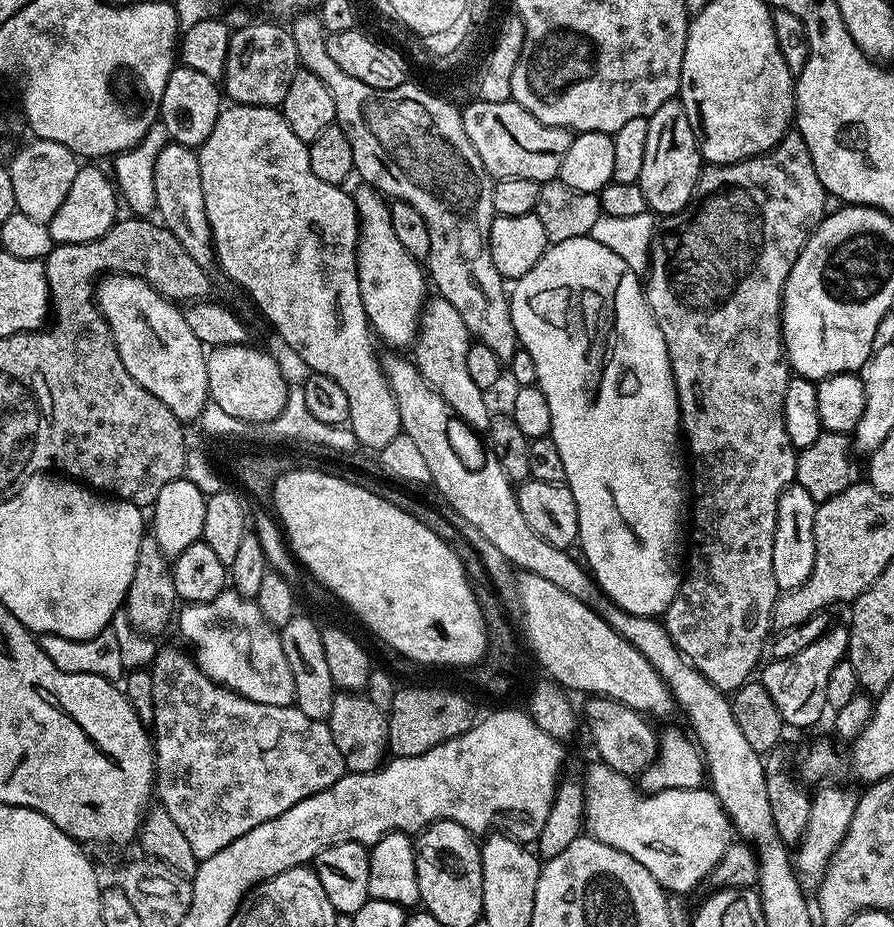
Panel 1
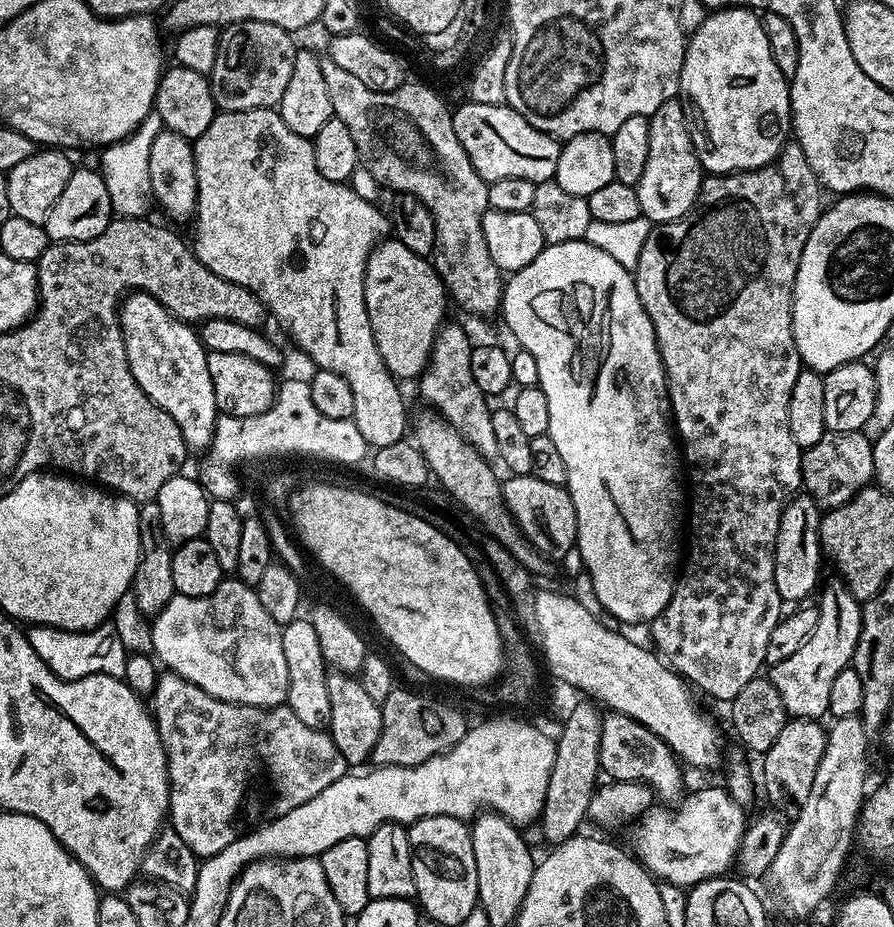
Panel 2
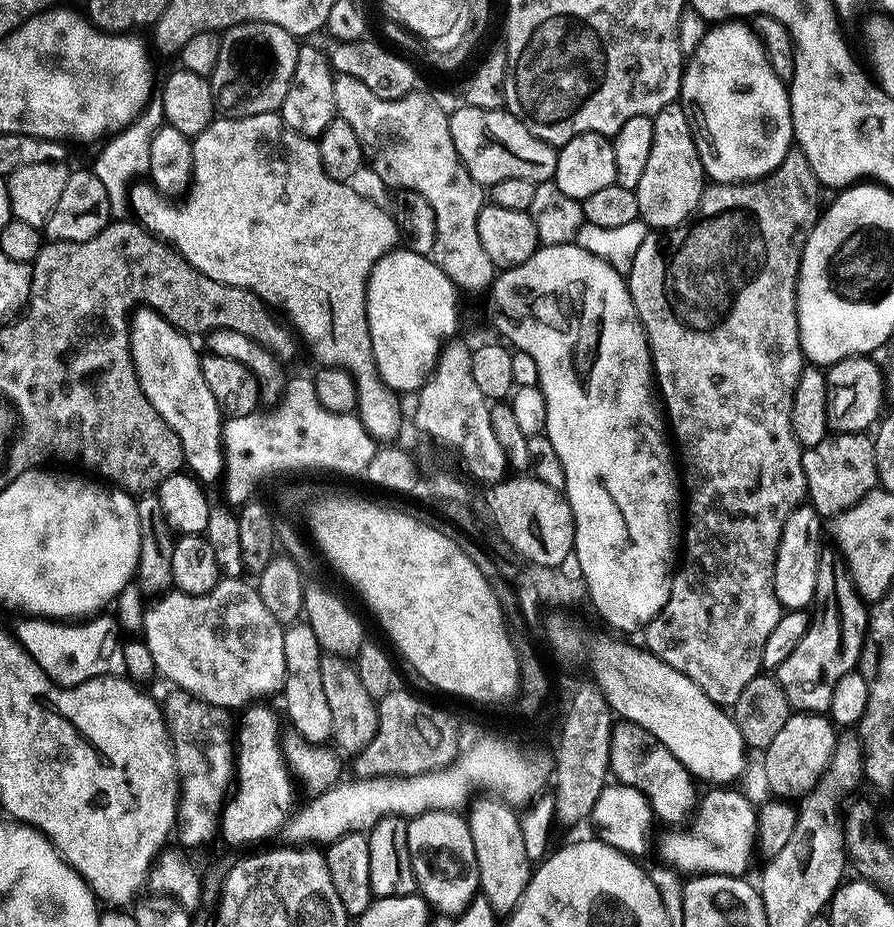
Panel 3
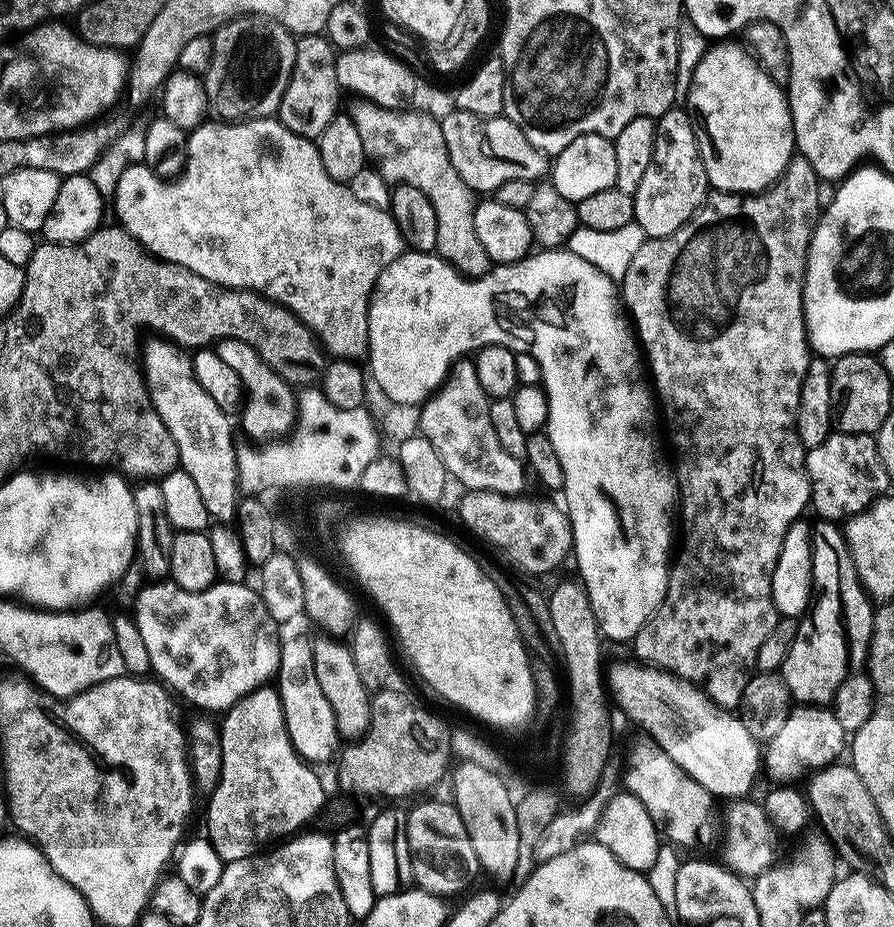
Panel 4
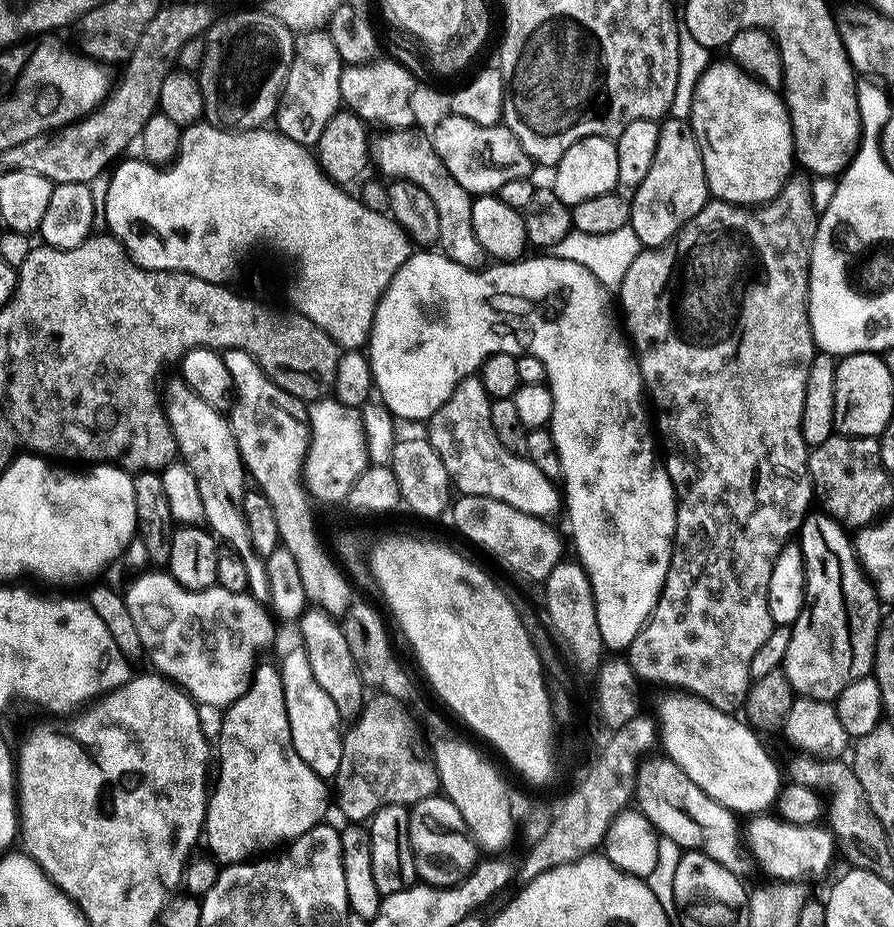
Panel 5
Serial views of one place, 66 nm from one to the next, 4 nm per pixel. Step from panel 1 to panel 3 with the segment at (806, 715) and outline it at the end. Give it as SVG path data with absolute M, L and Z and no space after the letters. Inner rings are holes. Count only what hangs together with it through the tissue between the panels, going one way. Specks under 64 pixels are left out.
M824 546L820 550L820 561L816 567L815 608L816 616L814 612L809 619L802 642L794 646L794 654L790 654L782 666L774 669L774 675L793 709L824 714L829 711L838 680L860 663L869 614L865 601L860 599L856 584L848 573L848 564L832 546Z

